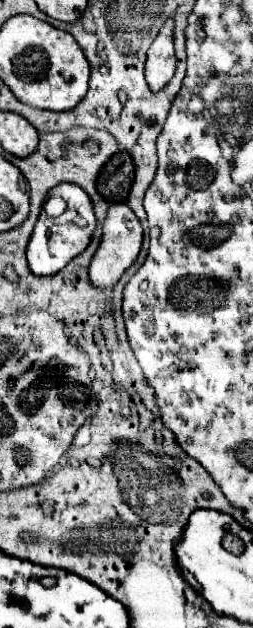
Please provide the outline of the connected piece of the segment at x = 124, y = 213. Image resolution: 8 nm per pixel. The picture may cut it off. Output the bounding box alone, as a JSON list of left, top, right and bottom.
[89,202,143,288]

